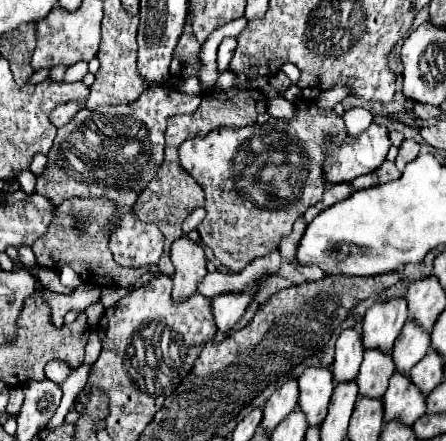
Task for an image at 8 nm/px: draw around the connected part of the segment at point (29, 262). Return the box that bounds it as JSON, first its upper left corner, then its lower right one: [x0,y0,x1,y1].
[18,246,44,270]

